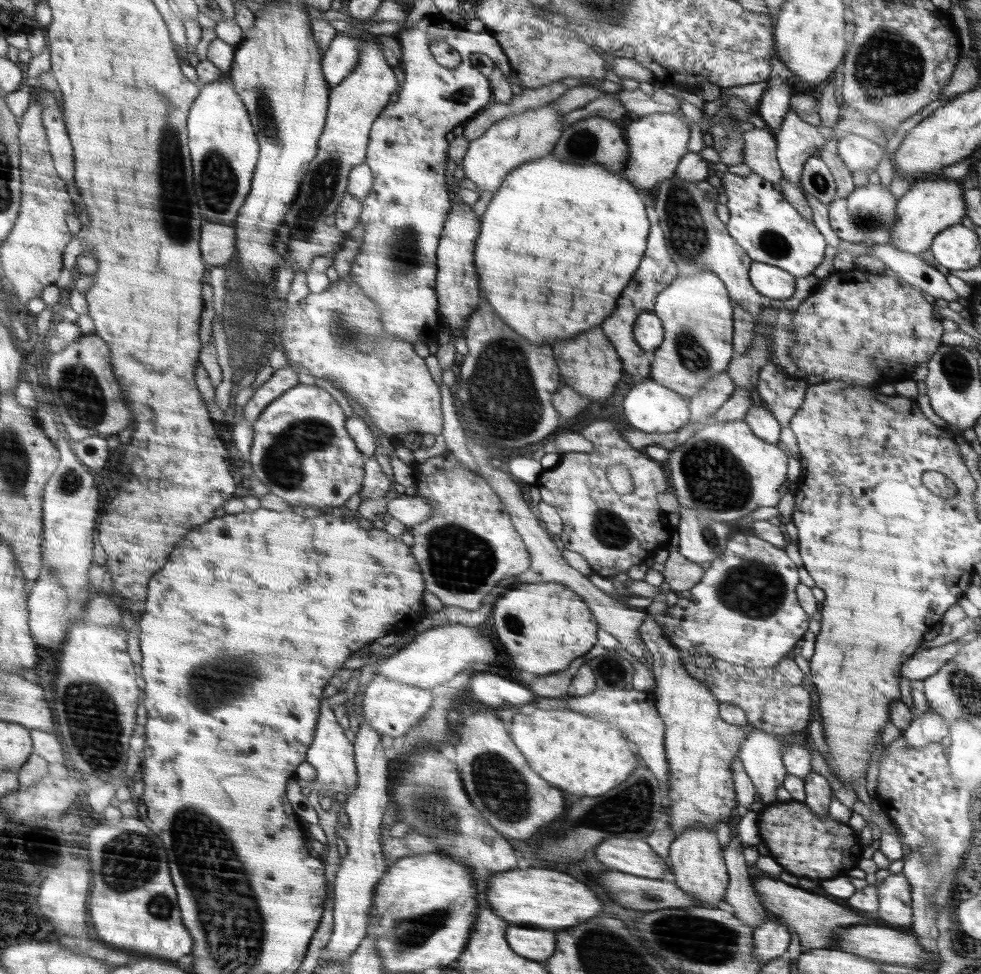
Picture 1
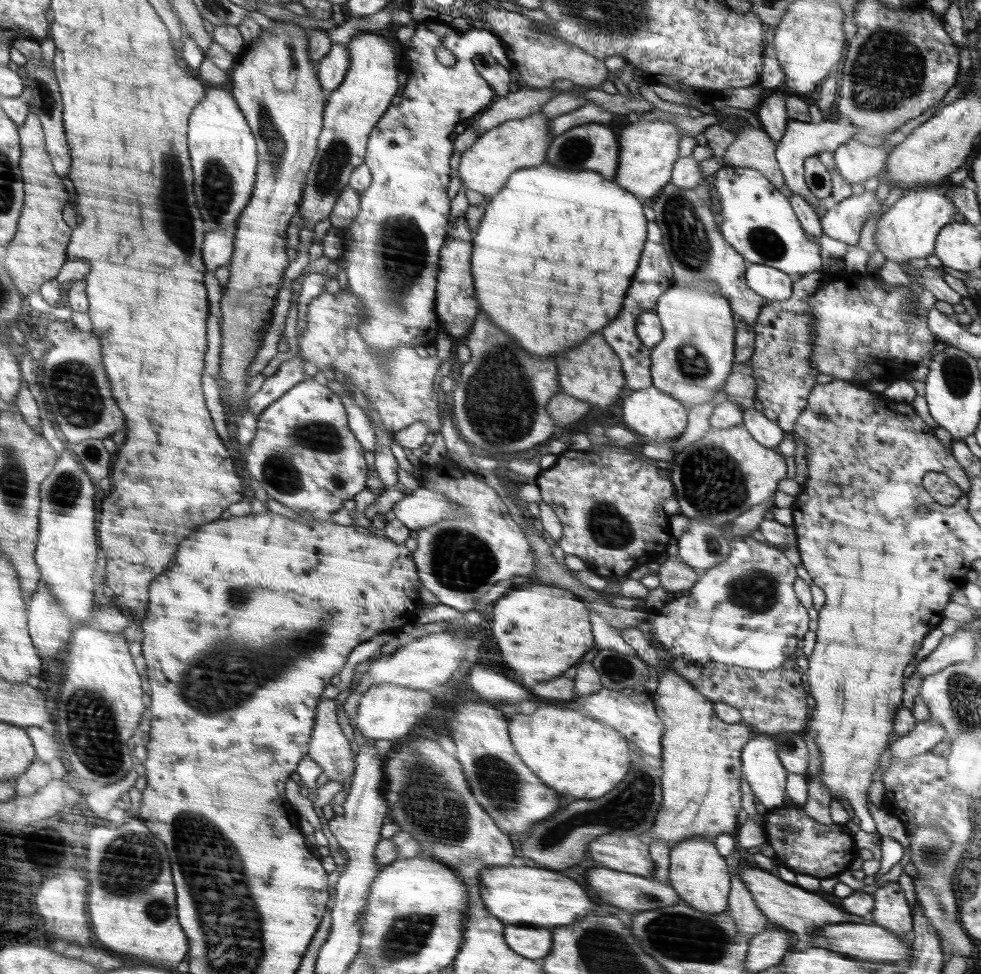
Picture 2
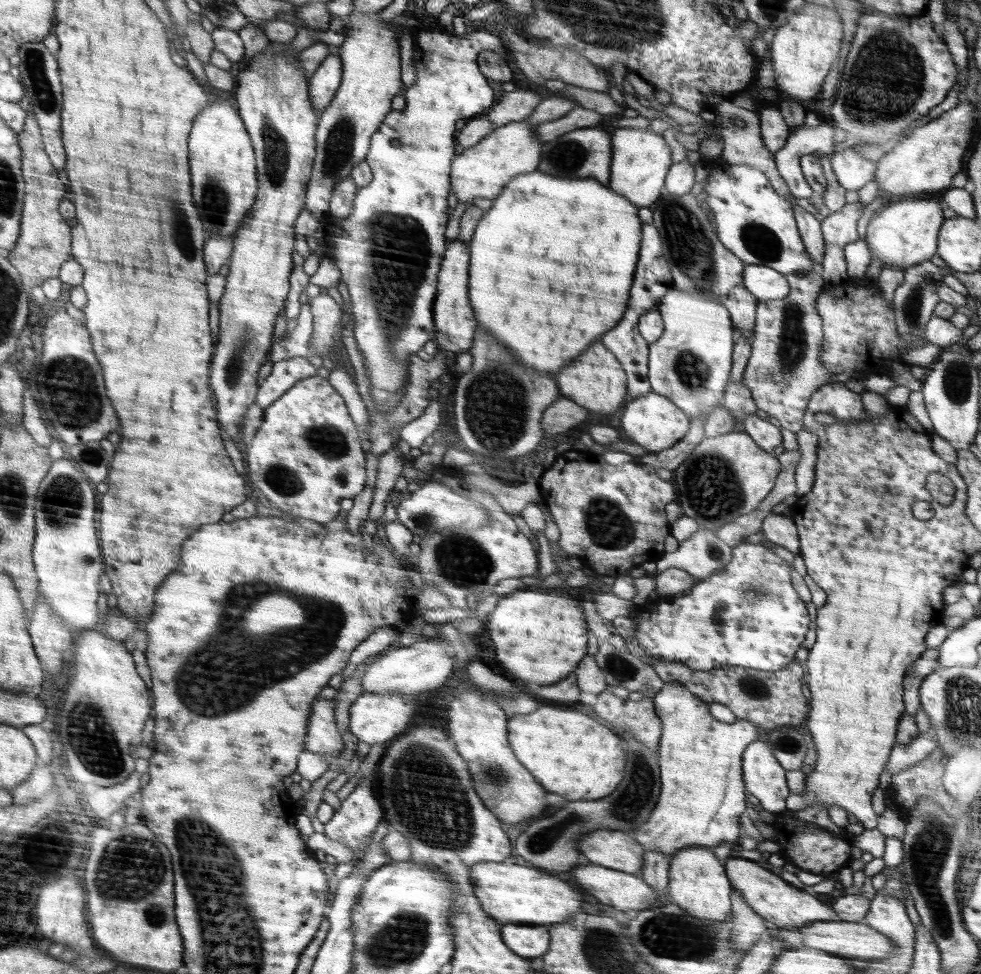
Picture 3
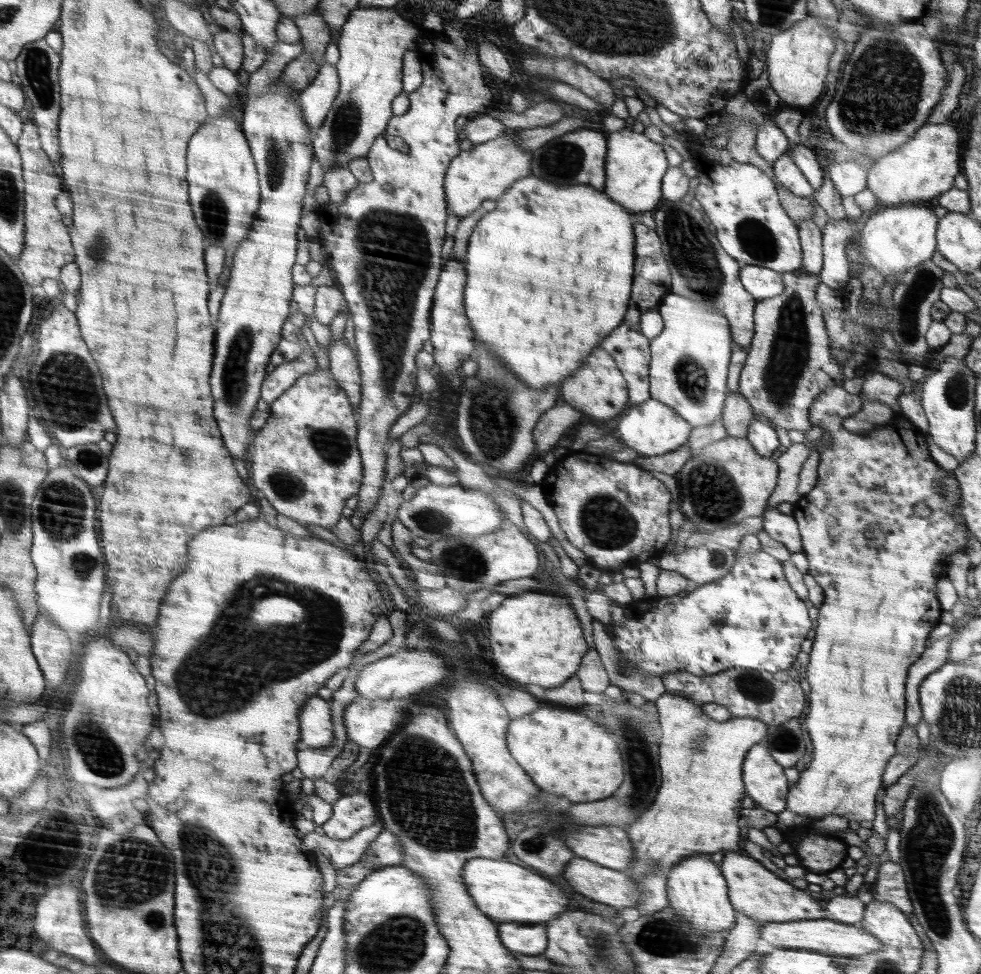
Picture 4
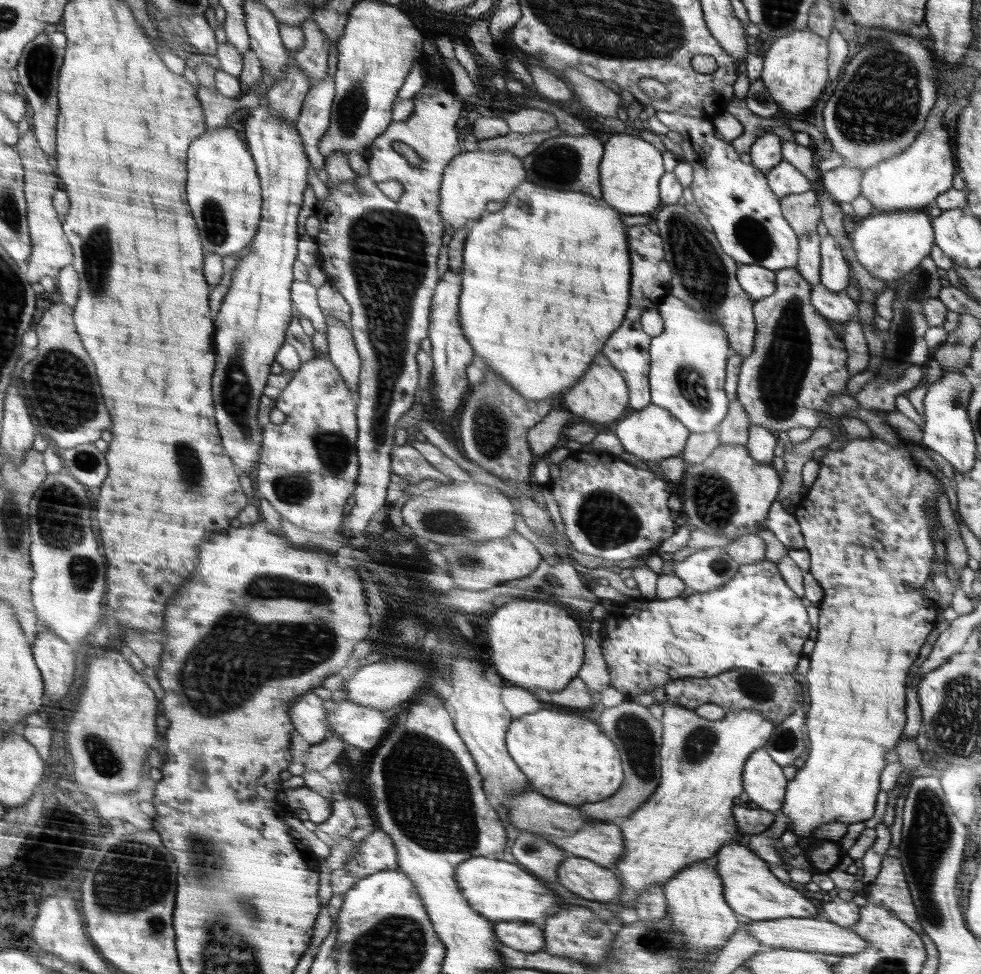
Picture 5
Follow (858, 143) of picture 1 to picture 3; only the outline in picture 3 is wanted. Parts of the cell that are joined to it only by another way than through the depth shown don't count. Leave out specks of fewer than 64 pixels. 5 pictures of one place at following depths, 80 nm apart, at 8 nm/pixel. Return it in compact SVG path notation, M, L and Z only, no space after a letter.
M853 147L846 148L841 152L834 152L831 159L831 166L838 183L846 190L860 190L870 180L874 179L876 164L867 156L867 159L853 150Z

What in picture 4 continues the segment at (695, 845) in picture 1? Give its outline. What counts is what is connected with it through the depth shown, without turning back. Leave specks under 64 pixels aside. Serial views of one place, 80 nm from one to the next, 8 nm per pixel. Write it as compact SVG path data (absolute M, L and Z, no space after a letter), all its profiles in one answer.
M708 854L685 856L667 873L667 899L669 907L675 909L684 920L694 925L699 934L722 932L735 925L735 907L729 899L728 880L721 868L710 861Z

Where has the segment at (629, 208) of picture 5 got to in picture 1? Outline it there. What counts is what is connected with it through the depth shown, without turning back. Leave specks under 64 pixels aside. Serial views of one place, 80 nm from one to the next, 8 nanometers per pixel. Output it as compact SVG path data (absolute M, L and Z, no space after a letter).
M652 113L640 117L626 128L628 137L628 176L624 178L630 184L636 184L636 188L650 190L656 184L668 180L675 175L679 168L680 159L686 156L690 130L680 122L672 113Z

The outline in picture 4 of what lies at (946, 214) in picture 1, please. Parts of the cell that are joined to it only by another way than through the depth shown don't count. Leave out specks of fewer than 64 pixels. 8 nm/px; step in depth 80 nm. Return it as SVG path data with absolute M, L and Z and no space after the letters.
M892 206L876 209L865 223L858 236L859 248L863 256L863 262L870 264L874 270L886 276L902 275L909 268L918 266L921 262L932 258L936 252L937 234L936 224L938 218L932 214L934 210L924 206Z

